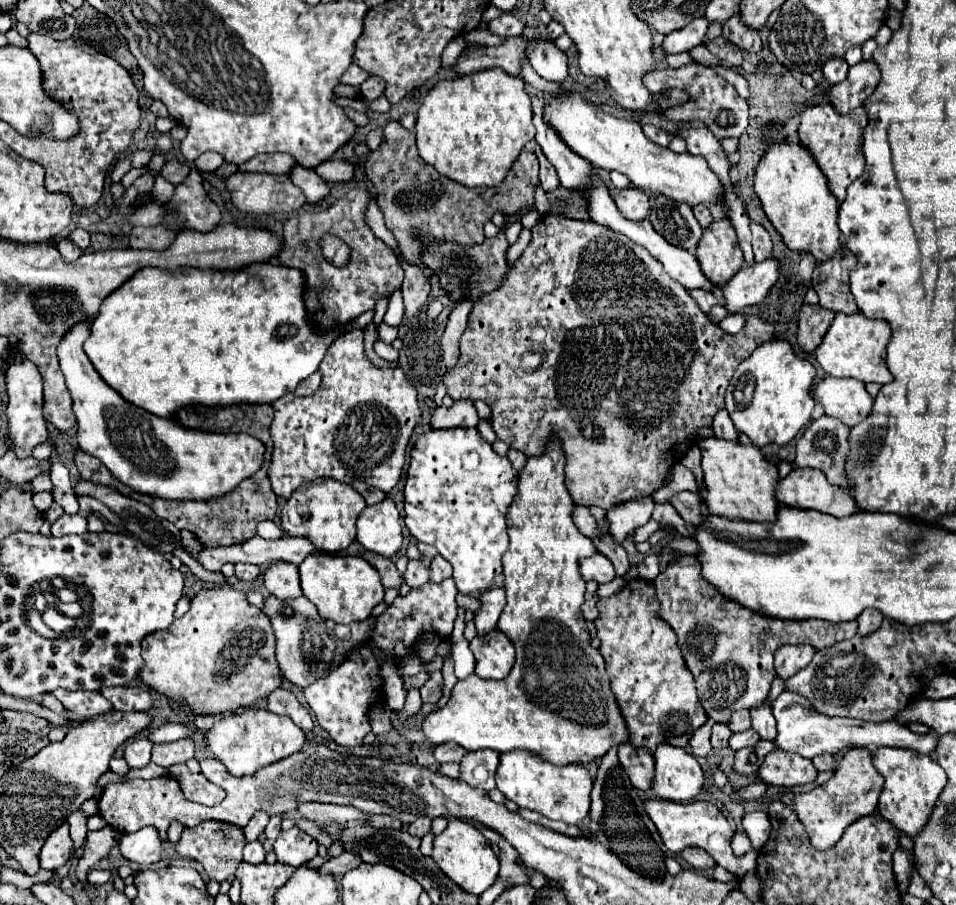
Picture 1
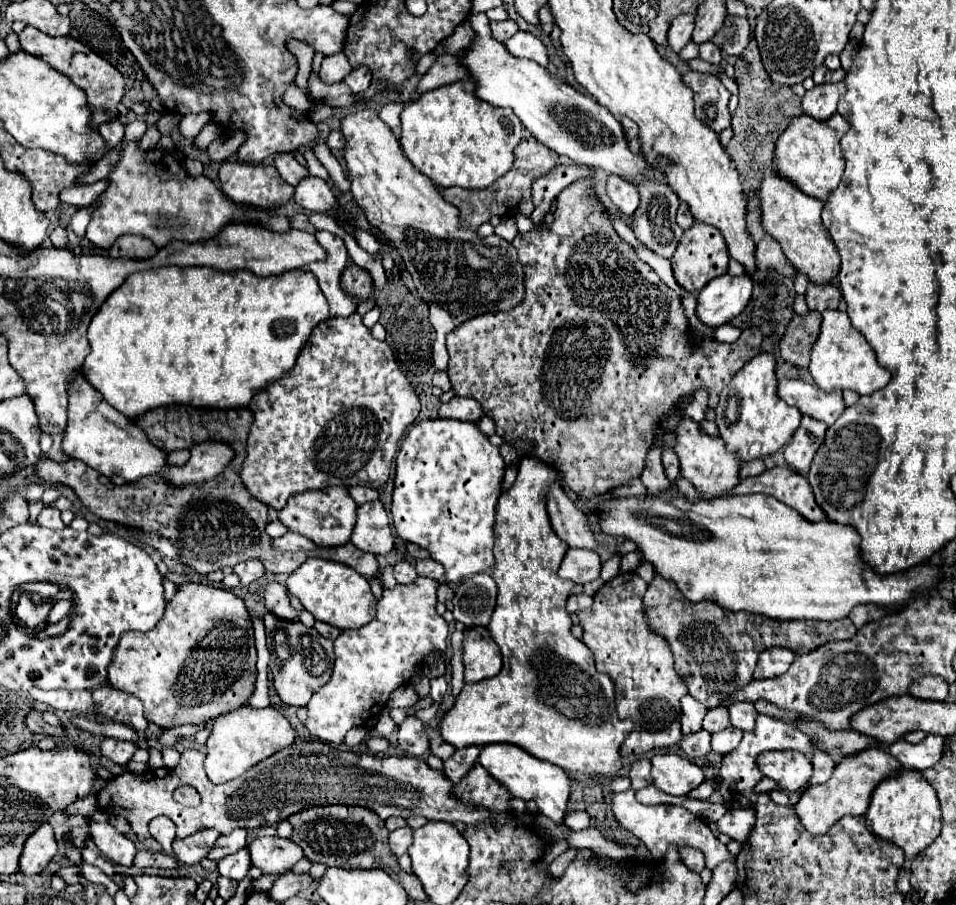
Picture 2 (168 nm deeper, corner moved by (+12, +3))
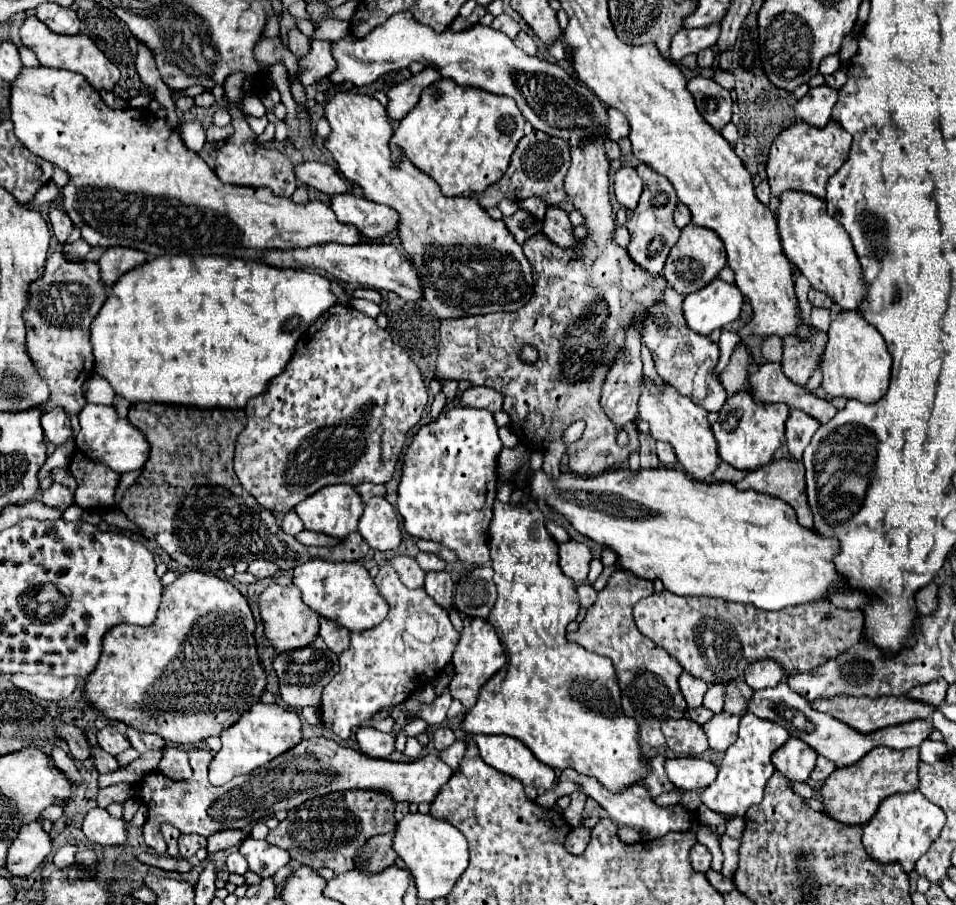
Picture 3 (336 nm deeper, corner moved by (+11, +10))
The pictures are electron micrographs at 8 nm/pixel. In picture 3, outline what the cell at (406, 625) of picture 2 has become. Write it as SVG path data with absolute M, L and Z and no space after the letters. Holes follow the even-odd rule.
M391 566L379 570L375 584L389 604L389 614L371 630L351 632L349 648L339 654L339 672L323 690L323 702L319 706L325 728L343 740L375 712L397 706L415 690L433 682L445 664L451 662L451 654L459 642L447 610L427 596L423 588L407 588Z

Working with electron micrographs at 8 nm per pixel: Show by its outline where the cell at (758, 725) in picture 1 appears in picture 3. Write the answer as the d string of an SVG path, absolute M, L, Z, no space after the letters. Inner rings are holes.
M735 678L727 684L727 702L725 702L725 712L735 712L739 716L747 714L747 700L751 700L753 690L745 684L743 678Z

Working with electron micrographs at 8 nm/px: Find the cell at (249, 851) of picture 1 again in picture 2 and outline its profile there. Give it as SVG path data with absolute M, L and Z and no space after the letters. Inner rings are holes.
M246 847L218 861L218 873L234 881L242 881L248 869L250 869L250 855L246 855Z

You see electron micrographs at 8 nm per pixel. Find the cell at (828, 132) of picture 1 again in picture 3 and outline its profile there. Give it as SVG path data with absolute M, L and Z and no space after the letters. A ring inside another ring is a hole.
M797 120L791 128L785 128L771 144L767 160L767 178L771 194L779 196L785 190L809 192L817 198L825 198L825 186L829 176L833 176L849 156L851 136L829 120L823 128L809 128L803 120Z

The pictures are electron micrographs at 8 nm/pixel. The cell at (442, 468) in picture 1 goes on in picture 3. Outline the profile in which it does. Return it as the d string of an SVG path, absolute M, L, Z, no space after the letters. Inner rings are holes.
M451 408L443 410L437 420L431 420L413 434L401 464L401 480L397 488L397 512L403 518L407 534L413 538L433 540L455 552L461 564L483 566L489 564L487 528L493 516L493 502L497 494L497 458L501 454L501 440L497 424L489 410Z

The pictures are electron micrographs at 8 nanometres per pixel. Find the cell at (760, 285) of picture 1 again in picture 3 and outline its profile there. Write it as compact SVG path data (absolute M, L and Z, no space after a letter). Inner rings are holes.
M715 278L711 284L707 284L707 288L701 288L699 292L693 292L685 298L683 314L691 330L709 336L713 330L733 322L741 314L741 306L743 306L743 294L739 294L737 284L729 284L721 278Z

